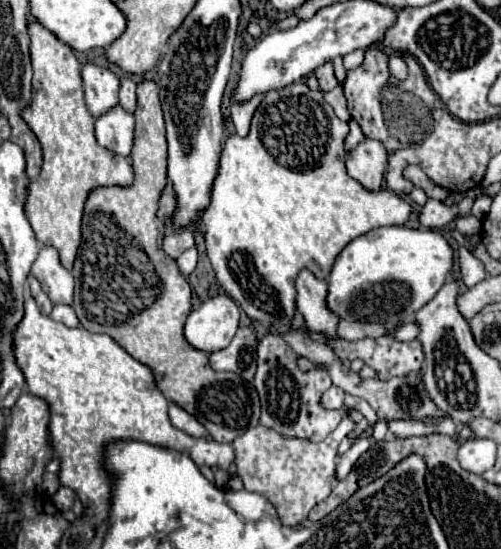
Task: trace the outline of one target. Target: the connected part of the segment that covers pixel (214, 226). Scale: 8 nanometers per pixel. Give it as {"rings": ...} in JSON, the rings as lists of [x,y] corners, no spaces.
{"rings":[[[293,82],[293,86],[285,86],[281,90],[269,90],[269,94],[265,94],[261,106],[255,110],[253,114],[253,122],[249,128],[247,136],[239,136],[239,134],[231,134],[223,146],[223,154],[221,154],[221,168],[219,174],[213,182],[213,194],[211,194],[211,204],[205,208],[201,220],[205,226],[205,242],[207,242],[207,254],[211,260],[211,266],[217,274],[217,282],[221,284],[221,288],[239,304],[239,308],[245,310],[245,314],[251,320],[257,322],[267,322],[273,326],[285,326],[289,324],[289,320],[295,314],[295,278],[299,274],[301,268],[309,268],[313,270],[319,278],[327,280],[331,266],[335,262],[335,258],[339,256],[339,252],[357,236],[367,234],[373,228],[379,226],[393,226],[393,224],[405,224],[409,214],[411,214],[411,204],[407,200],[403,200],[401,196],[393,194],[393,192],[383,192],[383,194],[371,194],[369,190],[365,190],[357,180],[349,178],[347,170],[345,170],[345,148],[343,148],[343,138],[349,132],[347,122],[341,122],[333,108],[323,100],[323,92],[319,90],[309,90],[309,86],[305,82]]]}

